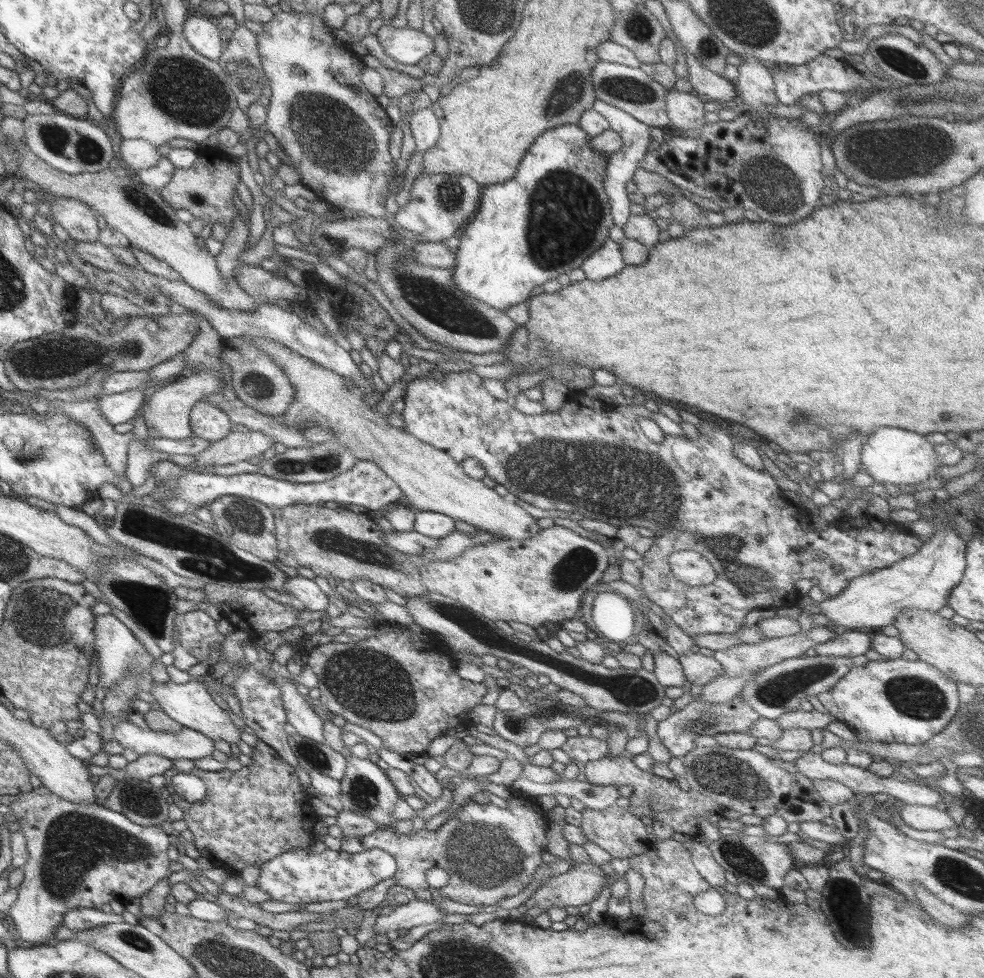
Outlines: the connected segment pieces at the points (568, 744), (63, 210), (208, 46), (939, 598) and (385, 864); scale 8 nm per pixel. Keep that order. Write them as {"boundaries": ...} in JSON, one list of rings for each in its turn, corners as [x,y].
{"boundaries":[[[[592,735],[567,737],[561,749],[570,757],[569,764],[584,764],[607,756],[608,745]]],[[[57,198],[50,203],[53,221],[60,224],[70,238],[78,242],[96,242],[99,237],[99,228],[96,218],[98,215],[88,205],[82,202]]],[[[193,13],[184,23],[183,35],[196,52],[213,61],[218,61],[222,54],[221,29],[213,24],[206,15]]],[[[946,521],[935,524],[935,533],[905,559],[868,574],[854,577],[836,596],[819,602],[820,613],[830,620],[828,628],[836,631],[878,630],[896,622],[904,609],[940,612],[948,606],[947,594],[963,577],[967,540]]],[[[310,845],[307,848],[296,848],[285,852],[259,867],[260,877],[257,888],[268,894],[270,901],[302,905],[348,901],[351,896],[356,897],[360,892],[392,878],[397,869],[395,858],[380,849],[350,854],[328,848],[320,853],[311,853],[309,848]]]]}

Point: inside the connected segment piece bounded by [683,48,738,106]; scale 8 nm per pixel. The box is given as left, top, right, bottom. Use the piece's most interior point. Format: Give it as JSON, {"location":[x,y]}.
{"location":[717,89]}

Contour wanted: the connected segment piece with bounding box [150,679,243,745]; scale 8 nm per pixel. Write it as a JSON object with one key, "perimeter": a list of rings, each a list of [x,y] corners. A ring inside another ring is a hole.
{"perimeter":[[[198,679],[197,681],[190,680],[186,684],[175,684],[171,681],[166,684],[154,682],[154,687],[150,689],[150,694],[157,700],[154,707],[162,708],[170,718],[179,722],[183,727],[201,732],[214,741],[226,740],[229,745],[240,742],[239,734],[243,729],[236,727],[230,721],[230,717],[228,717],[225,710],[214,702],[212,696],[208,694],[208,690],[204,689],[203,684]]]}

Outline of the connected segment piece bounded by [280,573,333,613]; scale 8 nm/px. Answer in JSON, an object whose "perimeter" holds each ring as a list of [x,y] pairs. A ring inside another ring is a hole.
{"perimeter":[[[292,573],[292,576],[287,578],[286,584],[280,592],[285,592],[286,590],[303,602],[306,611],[312,611],[313,613],[333,611],[328,595],[316,585],[314,579],[308,579],[297,573]]]}

